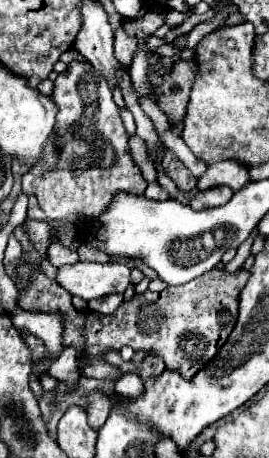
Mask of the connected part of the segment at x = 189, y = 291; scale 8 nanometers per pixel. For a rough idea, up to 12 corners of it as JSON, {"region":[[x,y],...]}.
{"region":[[38,268],[18,306],[64,314],[62,344],[130,346],[192,380],[228,340],[250,272],[78,312]]}

